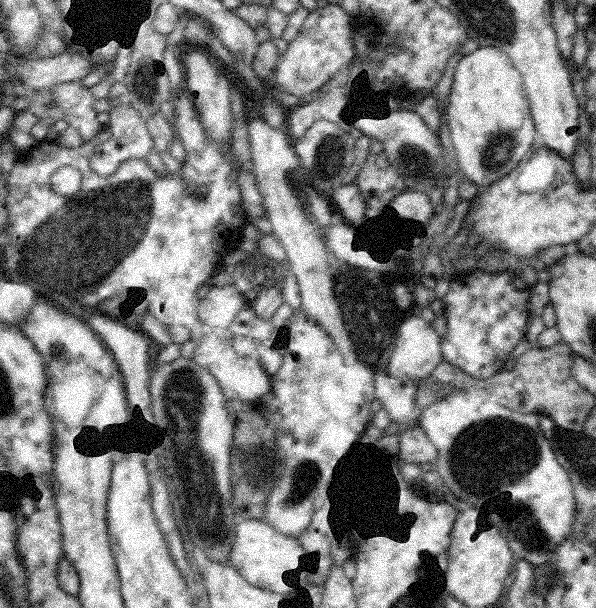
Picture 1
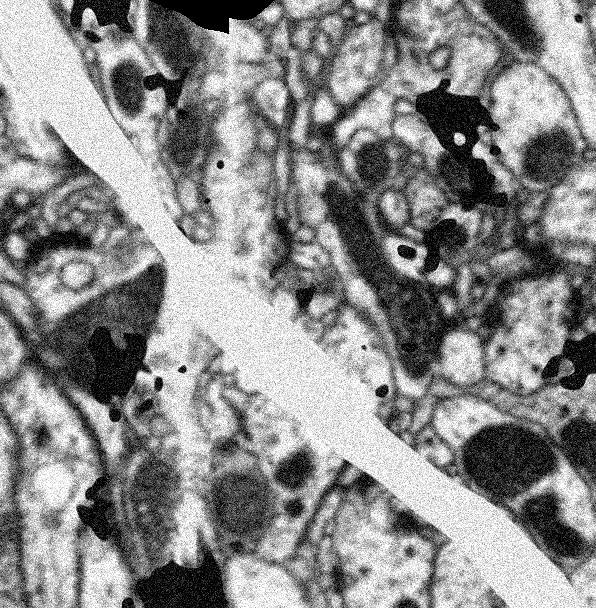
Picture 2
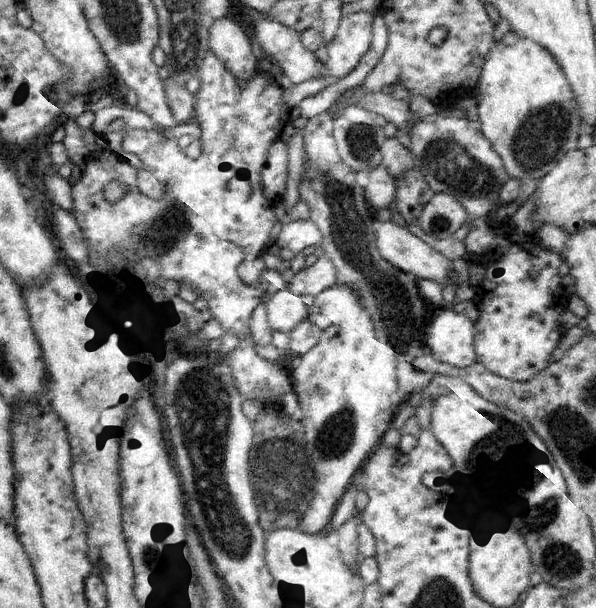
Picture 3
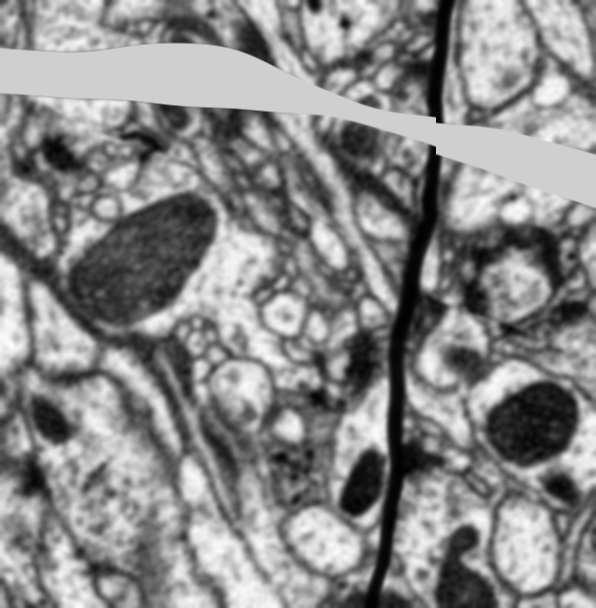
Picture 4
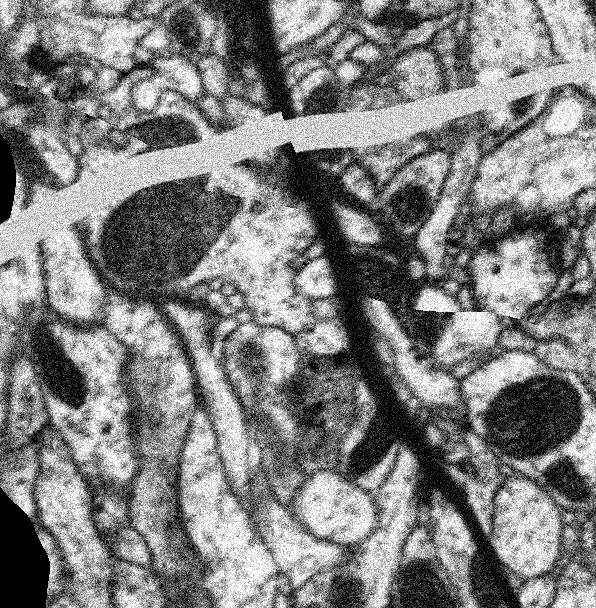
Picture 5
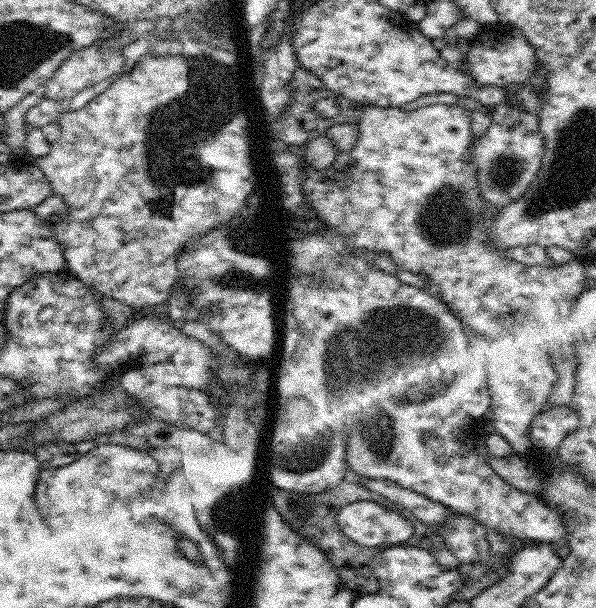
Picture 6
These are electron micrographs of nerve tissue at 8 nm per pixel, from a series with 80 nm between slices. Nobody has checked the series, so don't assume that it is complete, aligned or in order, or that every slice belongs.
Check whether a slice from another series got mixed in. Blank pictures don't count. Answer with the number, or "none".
6

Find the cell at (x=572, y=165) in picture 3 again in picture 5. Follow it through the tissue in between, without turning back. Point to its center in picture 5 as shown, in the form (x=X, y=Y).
(x=548, y=166)

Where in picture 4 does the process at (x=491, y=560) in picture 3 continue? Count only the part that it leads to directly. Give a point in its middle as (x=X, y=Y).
(x=525, y=553)

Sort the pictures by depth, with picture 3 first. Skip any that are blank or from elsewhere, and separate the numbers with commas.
3, 2, 1, 5, 4

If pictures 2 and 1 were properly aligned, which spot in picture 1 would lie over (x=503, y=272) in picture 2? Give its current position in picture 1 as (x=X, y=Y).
(x=456, y=264)

